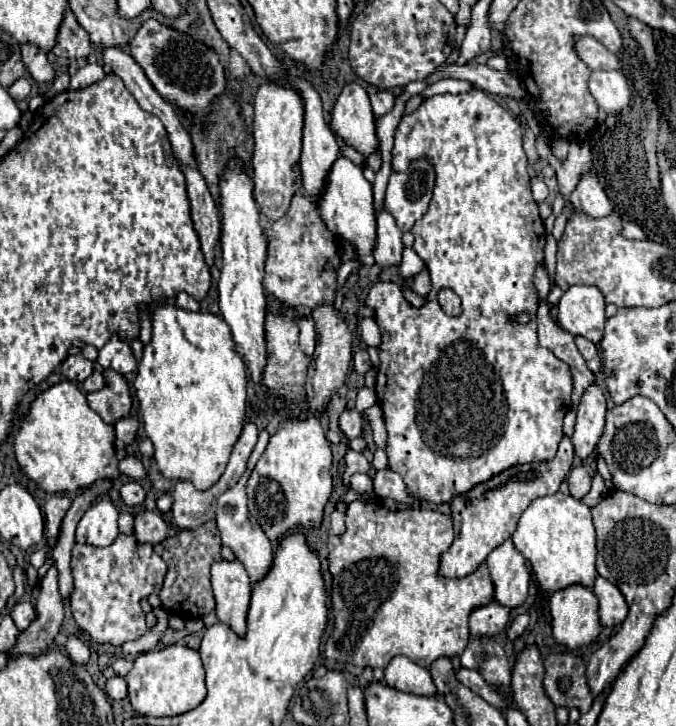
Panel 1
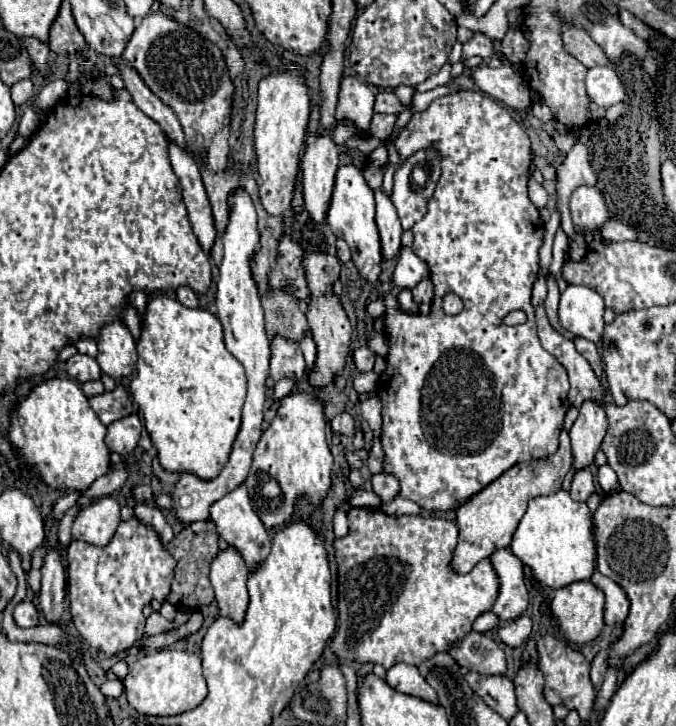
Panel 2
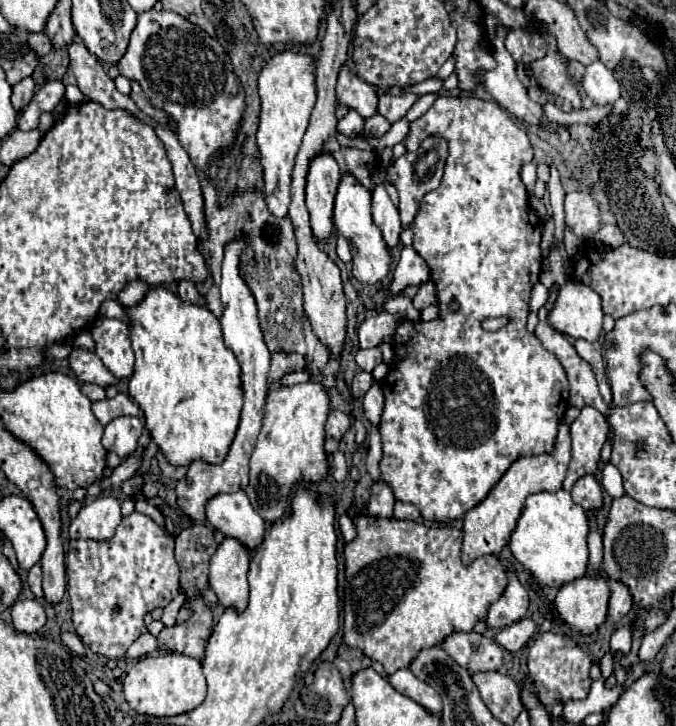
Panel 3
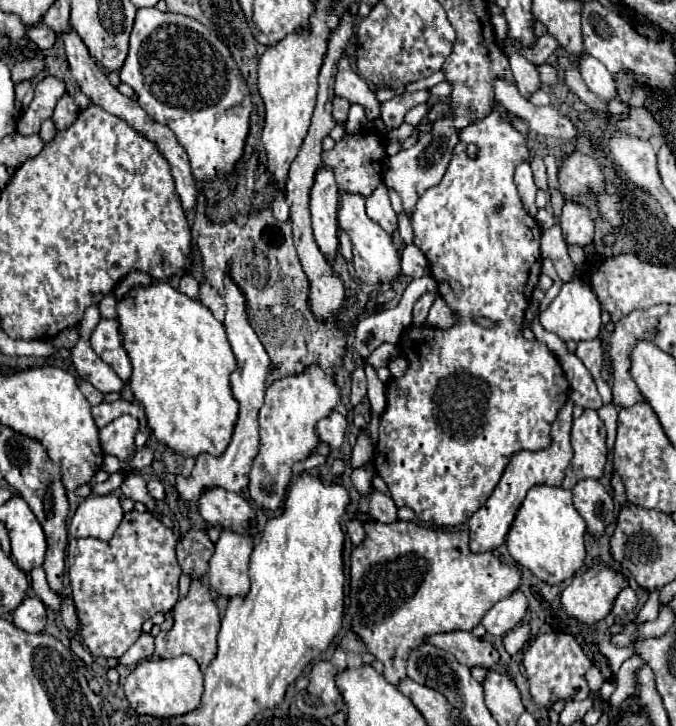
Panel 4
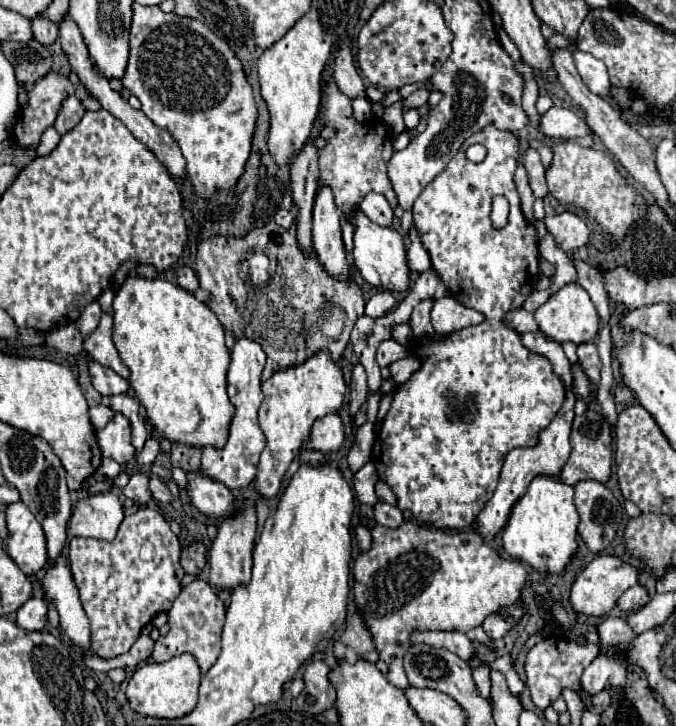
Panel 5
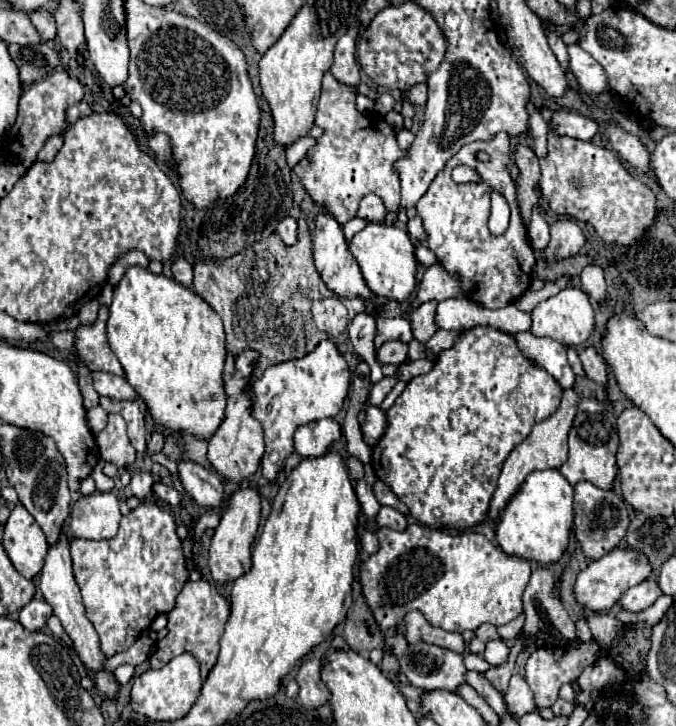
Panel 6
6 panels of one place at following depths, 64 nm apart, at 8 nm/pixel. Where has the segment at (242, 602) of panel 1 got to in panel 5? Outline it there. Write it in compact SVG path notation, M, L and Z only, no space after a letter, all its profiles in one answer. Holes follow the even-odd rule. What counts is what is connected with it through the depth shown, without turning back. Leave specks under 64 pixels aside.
M244 506L242 512L236 516L224 518L218 536L212 542L210 548L210 584L226 590L234 590L236 586L248 584L250 582L250 570L252 570L252 548L254 548L254 538L256 538L256 512L252 506Z

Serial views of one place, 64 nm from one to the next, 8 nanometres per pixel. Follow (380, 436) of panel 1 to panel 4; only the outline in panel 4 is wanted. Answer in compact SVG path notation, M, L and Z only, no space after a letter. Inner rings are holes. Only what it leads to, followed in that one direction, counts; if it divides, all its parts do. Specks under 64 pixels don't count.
M364 366L364 370L366 370L366 376L368 376L368 402L370 402L370 410L372 410L372 416L376 416L376 414L382 414L384 404L386 404L384 384L378 380L374 368Z

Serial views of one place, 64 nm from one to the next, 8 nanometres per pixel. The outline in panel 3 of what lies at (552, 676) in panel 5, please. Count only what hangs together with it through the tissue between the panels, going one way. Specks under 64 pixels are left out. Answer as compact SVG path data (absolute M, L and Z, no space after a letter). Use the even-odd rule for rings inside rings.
M544 632L530 646L530 654L528 654L530 678L534 680L536 694L546 708L552 708L556 702L584 700L588 696L590 684L592 684L590 666L592 666L592 662L588 658L588 654L580 646L576 646L572 638L568 638L564 634Z

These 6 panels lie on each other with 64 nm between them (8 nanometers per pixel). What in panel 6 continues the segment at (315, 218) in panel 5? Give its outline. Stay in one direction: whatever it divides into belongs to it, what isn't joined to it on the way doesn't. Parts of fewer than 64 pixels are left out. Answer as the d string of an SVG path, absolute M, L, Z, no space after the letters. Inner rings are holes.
M320 206L316 222L314 222L312 250L314 250L316 268L318 268L320 276L324 276L324 282L328 284L328 288L332 288L336 294L340 294L344 298L350 298L350 296L362 296L366 300L372 298L372 292L368 290L368 286L364 284L364 278L360 274L360 266L356 264L354 256L348 250L348 244L342 234L342 226L336 222L336 218L324 206Z

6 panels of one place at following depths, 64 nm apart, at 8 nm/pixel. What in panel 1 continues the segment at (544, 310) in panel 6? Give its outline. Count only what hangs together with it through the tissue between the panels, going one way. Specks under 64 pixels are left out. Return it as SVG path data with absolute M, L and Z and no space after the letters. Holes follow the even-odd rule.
M572 286L558 302L558 320L574 336L586 336L598 344L606 322L604 294L596 286Z

